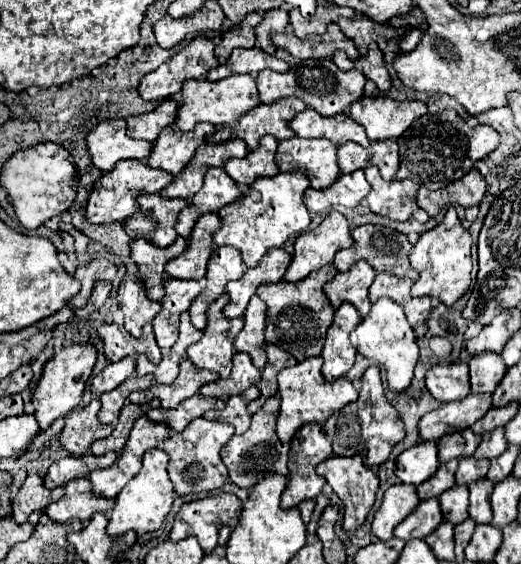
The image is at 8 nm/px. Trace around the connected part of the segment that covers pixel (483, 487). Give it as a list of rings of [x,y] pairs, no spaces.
[[[480,479],[478,483],[470,483],[470,507],[468,513],[476,523],[490,523],[492,509],[490,509],[490,491],[494,483],[490,479]]]

